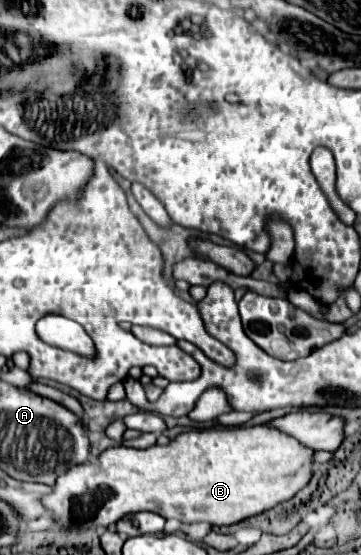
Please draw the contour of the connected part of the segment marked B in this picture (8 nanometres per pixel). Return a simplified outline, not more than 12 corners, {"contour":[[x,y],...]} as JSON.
{"contour":[[268,426],[116,446],[42,496],[64,530],[156,512],[228,526],[290,500],[312,450]]}

